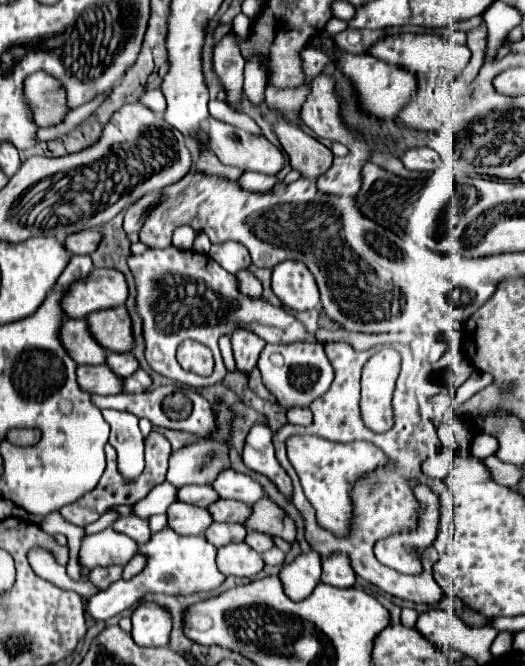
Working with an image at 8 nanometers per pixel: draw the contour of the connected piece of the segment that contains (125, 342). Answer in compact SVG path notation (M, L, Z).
M124 306L92 312L86 320L96 342L108 352L128 352L132 348L130 316Z

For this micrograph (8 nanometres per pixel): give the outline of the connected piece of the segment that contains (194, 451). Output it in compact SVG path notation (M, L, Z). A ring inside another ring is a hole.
M216 404L216 416L218 416L218 422L220 424L218 424L218 430L216 430L216 436L214 438L202 440L202 442L198 442L194 446L186 446L186 448L182 448L182 450L178 450L178 452L174 452L170 456L170 466L168 466L166 480L172 486L180 488L184 484L208 484L208 482L212 482L218 476L218 472L222 468L228 468L230 466L226 438L228 438L228 432L230 432L232 414L230 414L230 410L224 404Z

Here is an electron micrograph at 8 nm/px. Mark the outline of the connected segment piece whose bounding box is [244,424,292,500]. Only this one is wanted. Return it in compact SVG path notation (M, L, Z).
M252 426L244 446L244 464L254 472L264 474L276 484L276 488L284 494L286 500L292 500L292 482L274 456L272 430L268 426Z

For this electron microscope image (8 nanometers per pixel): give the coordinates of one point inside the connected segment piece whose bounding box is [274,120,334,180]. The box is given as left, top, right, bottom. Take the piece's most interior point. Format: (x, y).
(307, 155)

